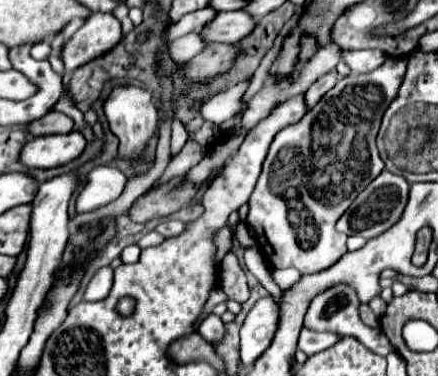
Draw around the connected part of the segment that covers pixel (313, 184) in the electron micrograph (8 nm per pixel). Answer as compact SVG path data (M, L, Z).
M387 58L369 74L349 74L317 102L299 122L283 128L265 158L259 182L249 198L247 222L257 234L257 244L267 256L271 268L299 268L301 274L315 274L333 266L345 252L347 236L335 230L341 214L351 206L355 196L385 168L375 138L383 112L397 96L399 84L407 70L407 58Z

